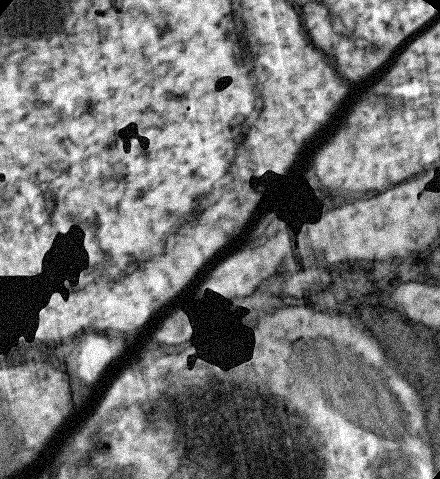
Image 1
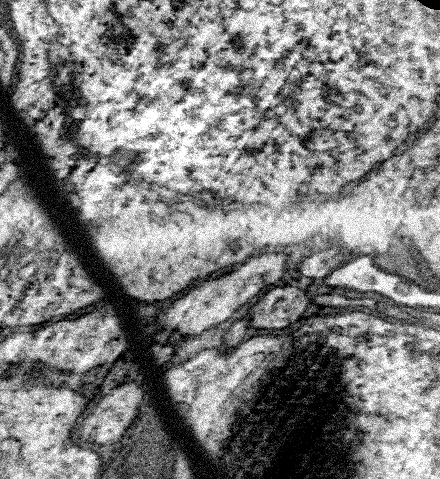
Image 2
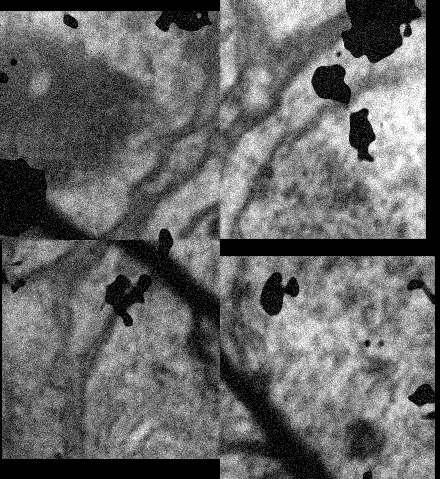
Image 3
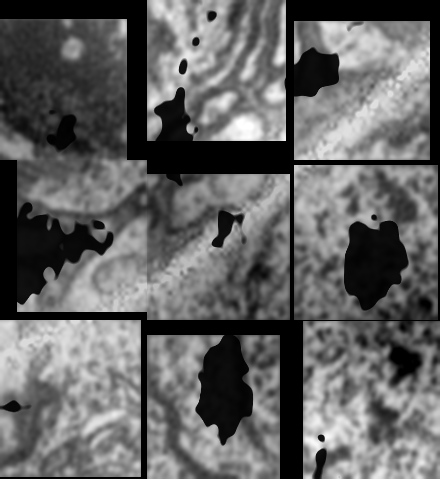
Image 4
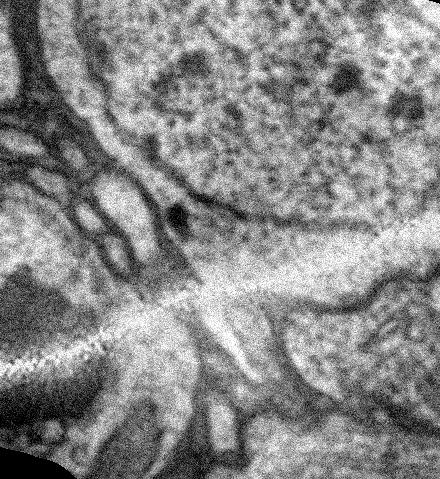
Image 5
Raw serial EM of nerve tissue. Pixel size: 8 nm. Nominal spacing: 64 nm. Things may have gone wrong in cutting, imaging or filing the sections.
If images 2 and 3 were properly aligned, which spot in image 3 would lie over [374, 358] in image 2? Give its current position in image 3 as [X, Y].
[156, 57]

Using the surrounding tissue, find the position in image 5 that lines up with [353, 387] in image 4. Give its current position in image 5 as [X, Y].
[368, 134]

